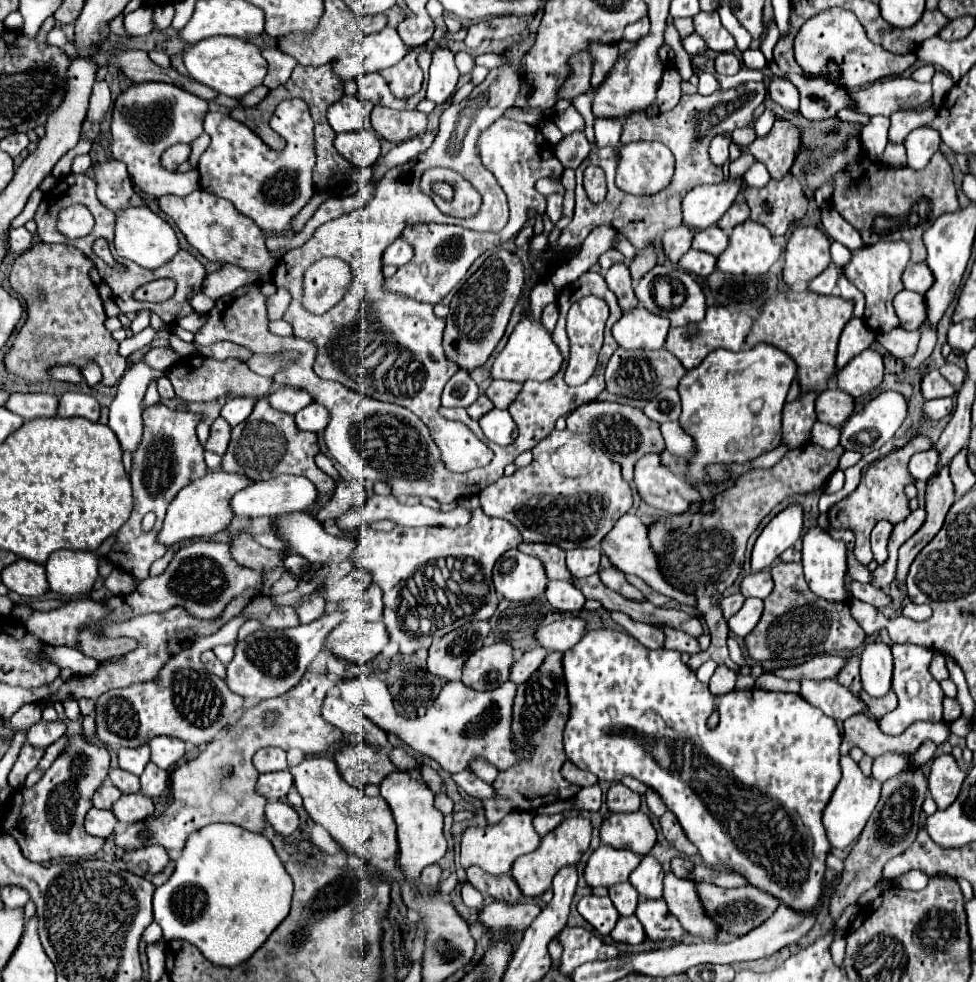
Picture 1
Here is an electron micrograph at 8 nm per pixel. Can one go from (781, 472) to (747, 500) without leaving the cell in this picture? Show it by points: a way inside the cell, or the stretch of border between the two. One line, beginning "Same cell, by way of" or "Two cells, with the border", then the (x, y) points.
Same cell, by way of (764, 485)

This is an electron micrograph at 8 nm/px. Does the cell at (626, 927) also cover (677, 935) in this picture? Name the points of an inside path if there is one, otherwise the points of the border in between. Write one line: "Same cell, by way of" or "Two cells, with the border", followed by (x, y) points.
Two cells, with the border (635, 914), (636, 917), (638, 917), (638, 919), (640, 920), (640, 923), (642, 923), (647, 938)

